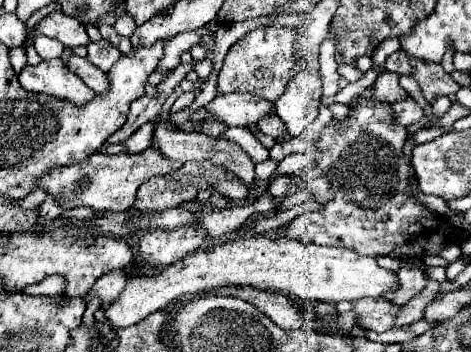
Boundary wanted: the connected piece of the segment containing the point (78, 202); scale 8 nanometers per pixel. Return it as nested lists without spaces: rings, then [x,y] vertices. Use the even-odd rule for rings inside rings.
[[[149,147],[137,155],[93,153],[89,159],[85,159],[81,163],[57,167],[55,171],[51,171],[51,175],[47,175],[39,181],[39,187],[45,189],[47,193],[55,195],[61,201],[61,205],[65,205],[65,207],[89,205],[93,209],[103,209],[103,211],[115,213],[115,211],[127,211],[133,207],[135,193],[143,181],[147,181],[155,175],[167,175],[179,167],[181,167],[181,163],[173,163],[171,159],[165,159],[165,155],[161,155],[161,151],[155,151],[153,147]]]

